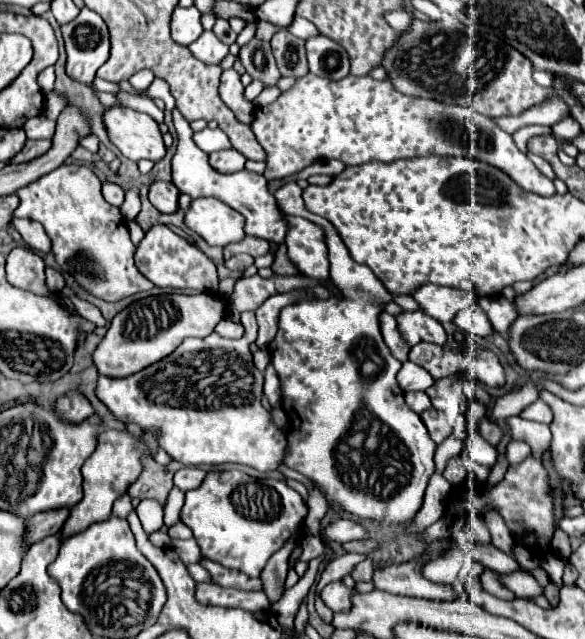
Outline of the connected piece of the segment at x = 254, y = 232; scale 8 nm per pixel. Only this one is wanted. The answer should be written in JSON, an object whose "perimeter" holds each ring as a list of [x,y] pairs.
{"perimeter":[[[174,108],[172,110],[172,120],[174,128],[178,134],[178,150],[172,158],[172,182],[180,192],[188,194],[190,198],[202,198],[202,196],[212,196],[218,198],[220,202],[228,204],[236,212],[240,212],[246,218],[244,232],[256,238],[264,240],[274,240],[276,244],[284,242],[286,236],[286,222],[276,206],[276,198],[268,192],[266,188],[266,178],[262,174],[250,172],[250,170],[240,170],[234,174],[220,174],[208,164],[208,154],[202,152],[194,142],[192,142],[192,130],[188,120]]]}

